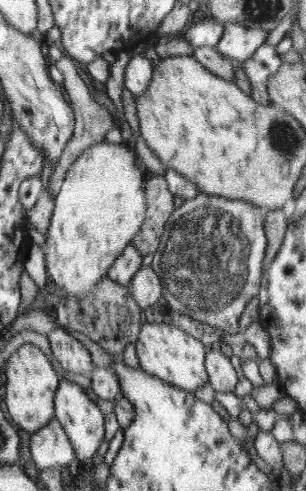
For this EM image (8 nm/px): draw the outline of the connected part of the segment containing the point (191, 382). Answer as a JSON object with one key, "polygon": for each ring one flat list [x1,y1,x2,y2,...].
{"polygon":[[145,323,136,341,136,355,139,365,151,375,165,380,181,389,194,392,207,383,207,373,203,367,205,347,203,342,173,324]]}

